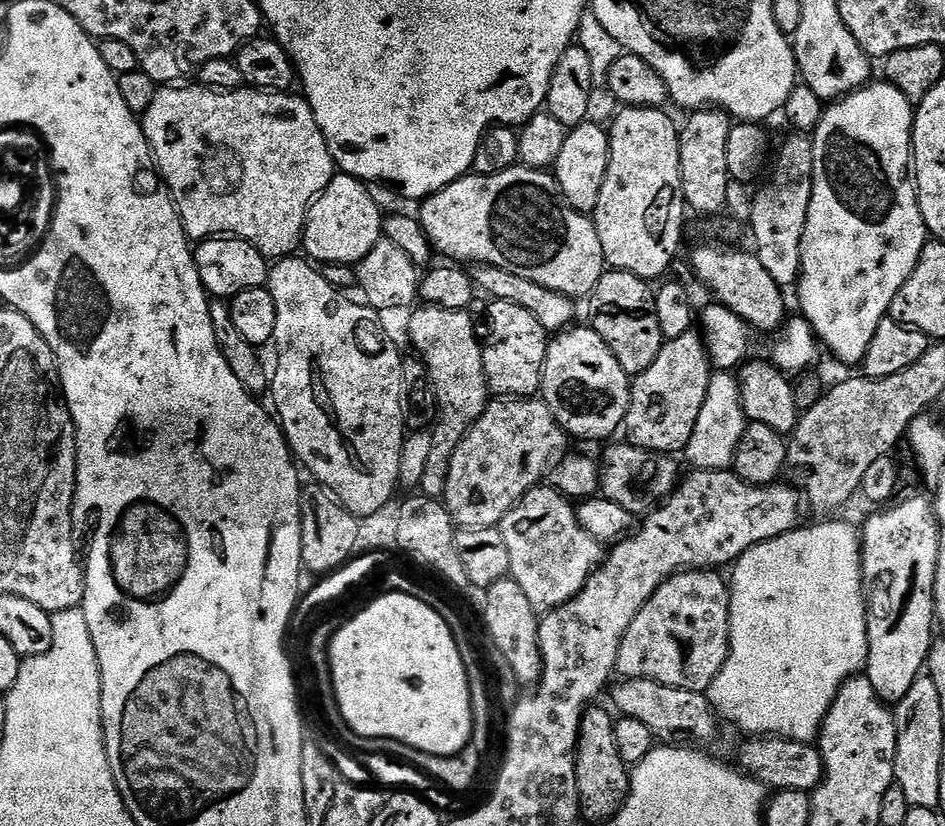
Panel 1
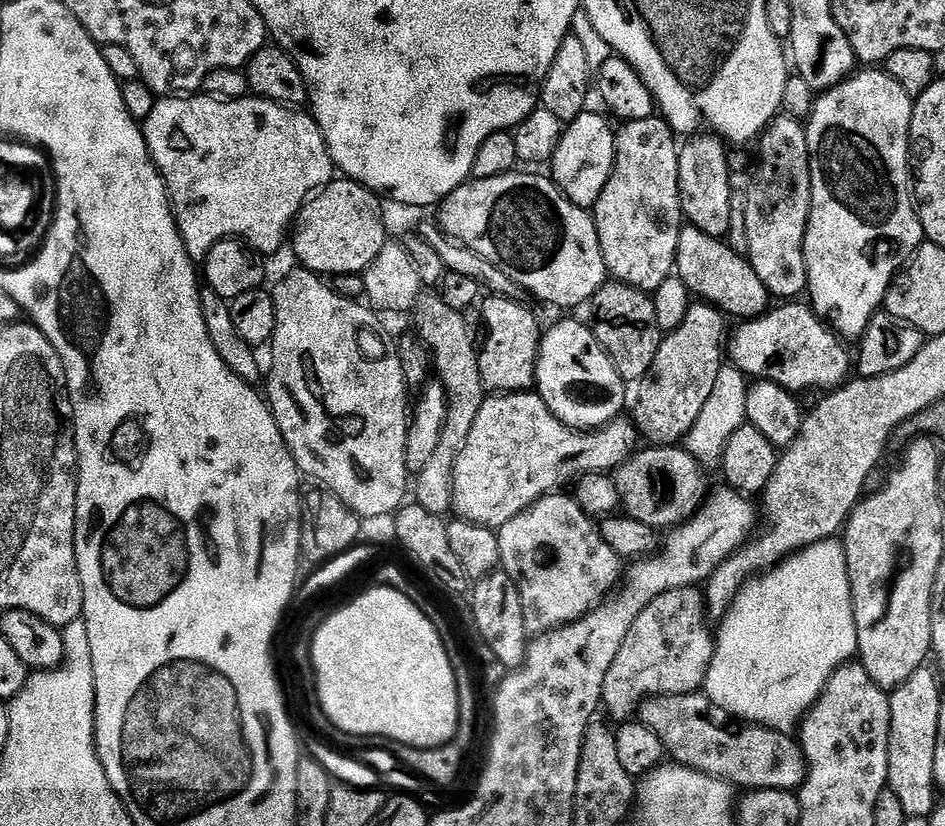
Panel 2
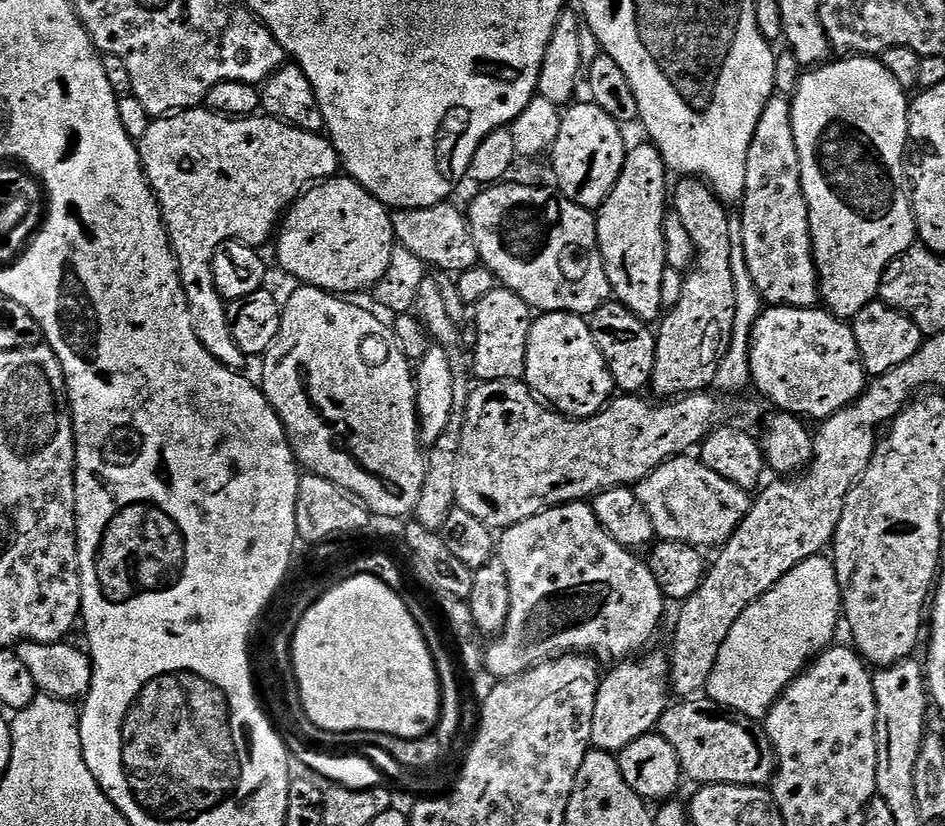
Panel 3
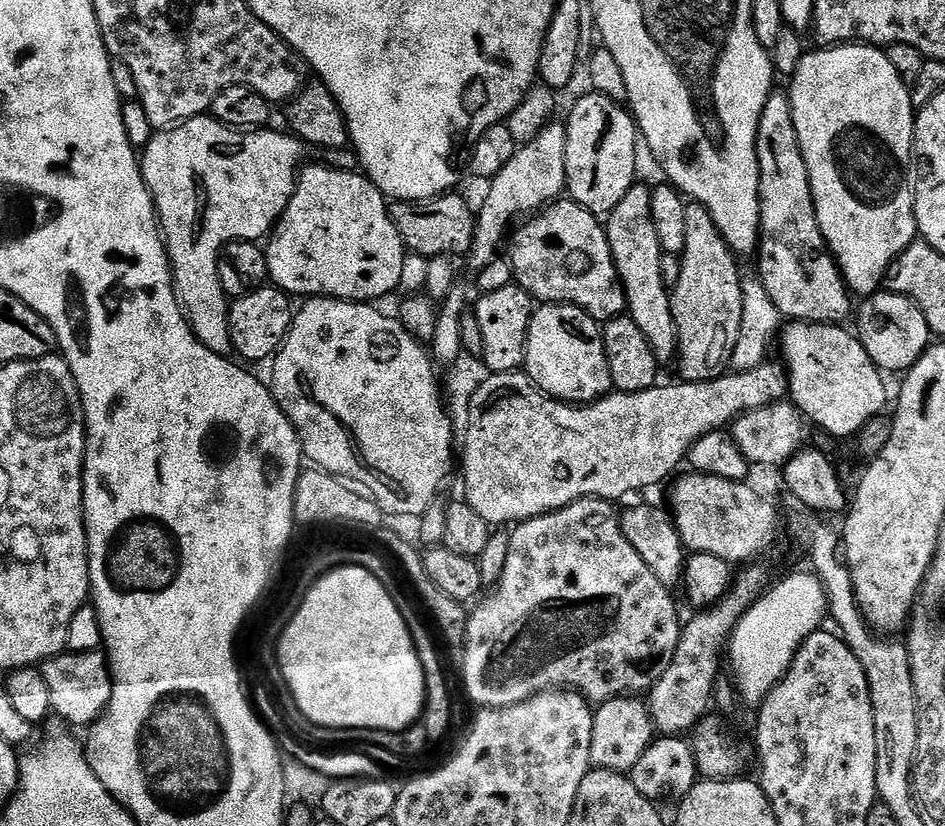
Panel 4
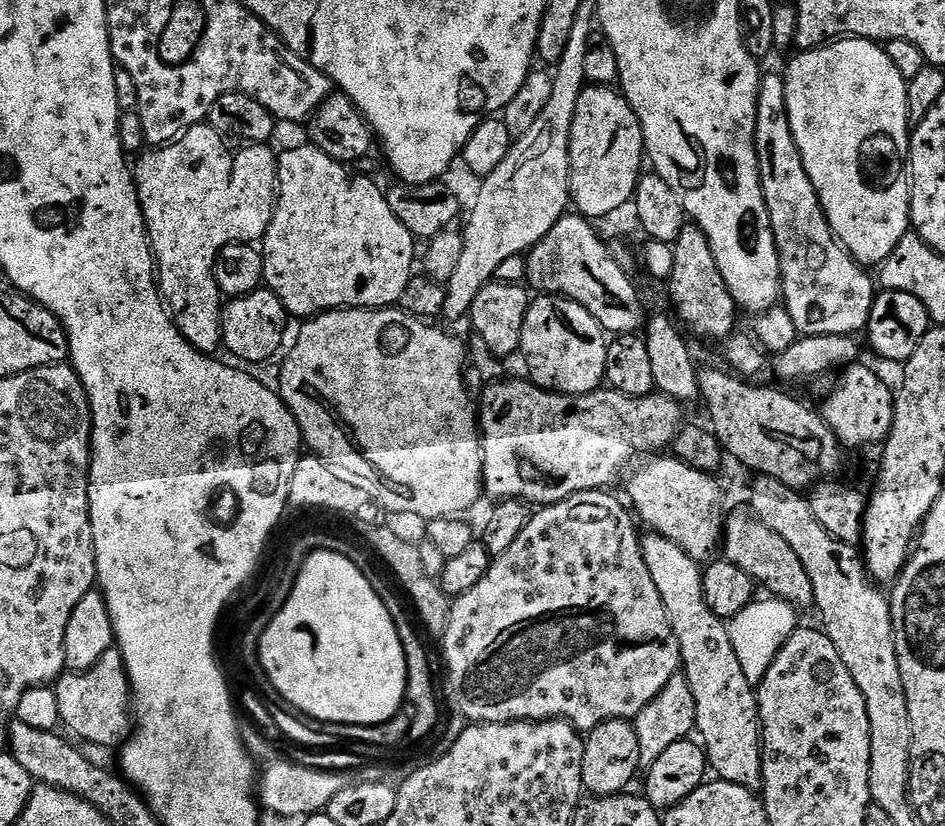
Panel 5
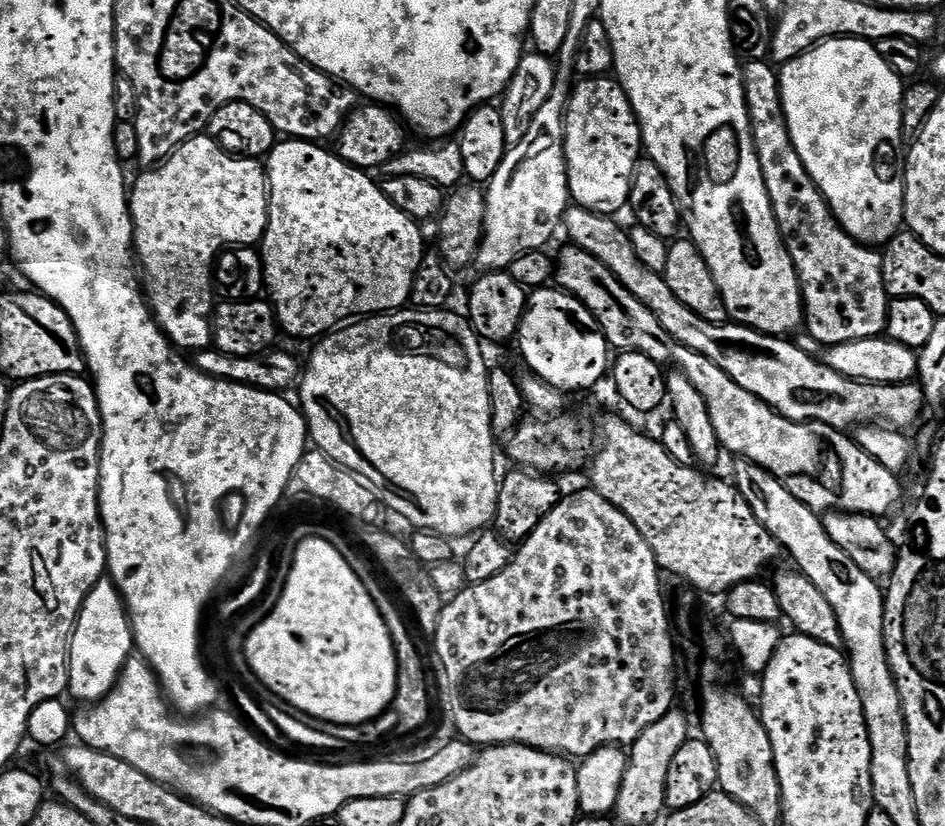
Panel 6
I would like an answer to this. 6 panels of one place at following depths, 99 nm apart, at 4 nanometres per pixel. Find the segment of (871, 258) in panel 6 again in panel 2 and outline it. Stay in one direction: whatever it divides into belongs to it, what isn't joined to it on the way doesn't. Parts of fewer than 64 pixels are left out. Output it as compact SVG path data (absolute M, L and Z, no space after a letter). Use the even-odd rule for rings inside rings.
M777 114L773 120L768 123L768 127L760 133L758 145L760 144L760 153L756 156L756 169L752 172L752 181L748 184L748 193L744 196L744 240L748 243L746 257L752 264L754 273L765 284L765 288L773 297L784 296L780 298L800 298L805 295L808 286L808 267L804 257L804 239L808 229L808 215L812 213L812 183L810 182L810 162L808 161L808 133L805 125L799 119L785 114Z

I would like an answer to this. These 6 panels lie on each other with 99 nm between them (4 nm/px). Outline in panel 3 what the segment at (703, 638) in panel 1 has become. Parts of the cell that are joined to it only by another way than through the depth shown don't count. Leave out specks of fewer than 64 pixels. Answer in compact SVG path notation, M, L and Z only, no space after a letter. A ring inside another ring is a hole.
M648 656L644 661L629 658L615 667L609 676L601 679L600 692L596 695L596 726L592 733L592 744L604 751L619 754L623 748L630 746L630 742L649 735L659 725L670 703L670 660L664 656Z

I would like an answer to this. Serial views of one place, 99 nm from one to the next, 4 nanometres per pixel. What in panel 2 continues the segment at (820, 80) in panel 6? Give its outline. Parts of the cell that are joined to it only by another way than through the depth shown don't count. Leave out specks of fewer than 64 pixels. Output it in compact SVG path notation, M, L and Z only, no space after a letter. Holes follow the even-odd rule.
M860 70L855 74L849 75L847 78L841 79L834 87L821 91L819 95L815 97L811 115L806 120L806 131L808 133L808 161L810 162L810 182L812 183L812 213L808 215L808 229L806 230L806 238L804 239L804 257L806 258L806 266L808 267L808 286L806 289L807 295L812 295L812 301L810 301L810 307L825 324L831 326L841 337L859 338L863 336L866 326L870 322L870 318L876 315L877 312L881 311L884 295L886 290L890 286L890 282L895 278L897 272L900 271L901 267L908 263L913 252L920 247L921 244L925 243L926 237L924 234L924 228L920 224L920 217L918 215L917 205L914 203L914 192L910 187L910 180L908 184L908 144L913 143L912 138L912 105L914 103L913 97L906 94L906 90L902 90L902 86L898 86L898 82L894 82L894 78L890 78L887 71L884 70Z

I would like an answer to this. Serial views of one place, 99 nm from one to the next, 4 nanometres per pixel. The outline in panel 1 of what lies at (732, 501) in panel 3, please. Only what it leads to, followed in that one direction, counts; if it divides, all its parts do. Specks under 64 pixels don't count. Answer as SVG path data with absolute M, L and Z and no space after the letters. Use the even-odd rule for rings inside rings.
M627 442L612 444L604 452L600 464L600 492L610 502L618 502L622 510L633 514L647 514L676 491L682 471L671 455L647 452Z

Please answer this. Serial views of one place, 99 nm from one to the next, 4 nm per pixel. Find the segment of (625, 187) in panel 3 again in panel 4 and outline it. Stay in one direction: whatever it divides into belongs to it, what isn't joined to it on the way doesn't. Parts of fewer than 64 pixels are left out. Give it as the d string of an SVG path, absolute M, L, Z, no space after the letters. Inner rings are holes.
M637 182L632 185L632 189L614 206L614 210L606 217L606 231L608 234L608 245L612 251L612 261L616 267L616 273L620 279L620 284L624 288L624 298L626 301L627 315L632 317L632 321L642 330L643 337L652 347L652 353L657 365L664 366L677 359L676 355L676 323L672 317L672 297L669 285L664 285L664 268L660 265L662 253L658 242L658 232L654 230L652 219L650 218L650 198L652 188Z

